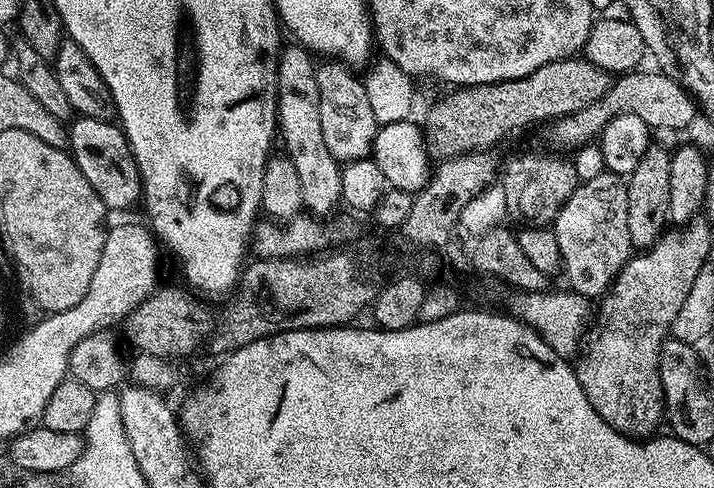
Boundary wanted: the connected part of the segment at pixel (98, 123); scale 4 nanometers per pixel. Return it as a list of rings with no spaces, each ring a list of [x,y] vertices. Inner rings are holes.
[[[80,116],[71,121],[70,131],[72,137],[70,155],[75,160],[78,170],[86,174],[86,182],[90,182],[98,198],[102,198],[105,209],[132,208],[135,204],[139,205],[142,200],[144,183],[140,180],[140,170],[136,165],[136,159],[132,156],[132,148],[128,145],[128,140],[124,137],[124,129],[119,123],[111,119],[95,120],[93,116]]]

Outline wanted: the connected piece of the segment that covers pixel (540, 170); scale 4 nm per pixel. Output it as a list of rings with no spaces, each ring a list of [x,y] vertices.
[[[522,156],[509,162],[508,173],[502,176],[506,210],[507,215],[512,220],[516,219],[520,226],[546,228],[555,225],[556,215],[575,190],[578,181],[574,166],[567,159],[556,156]]]

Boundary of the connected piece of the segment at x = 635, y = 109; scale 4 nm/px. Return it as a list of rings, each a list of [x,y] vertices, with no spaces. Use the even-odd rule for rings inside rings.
[[[633,70],[617,75],[609,83],[608,92],[600,100],[569,116],[562,116],[551,125],[548,140],[556,149],[564,154],[575,153],[576,149],[599,137],[604,127],[618,114],[638,114],[642,122],[646,122],[649,129],[656,128],[684,128],[695,116],[698,108],[688,92],[676,80],[671,80],[659,70],[644,72]],[[564,151],[564,152],[563,152]]]

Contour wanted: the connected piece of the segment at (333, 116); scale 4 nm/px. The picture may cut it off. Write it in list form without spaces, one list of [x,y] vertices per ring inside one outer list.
[[[340,62],[321,63],[316,72],[322,135],[329,154],[340,164],[367,159],[371,155],[372,141],[378,127],[365,83],[351,72],[353,71],[347,65]]]

